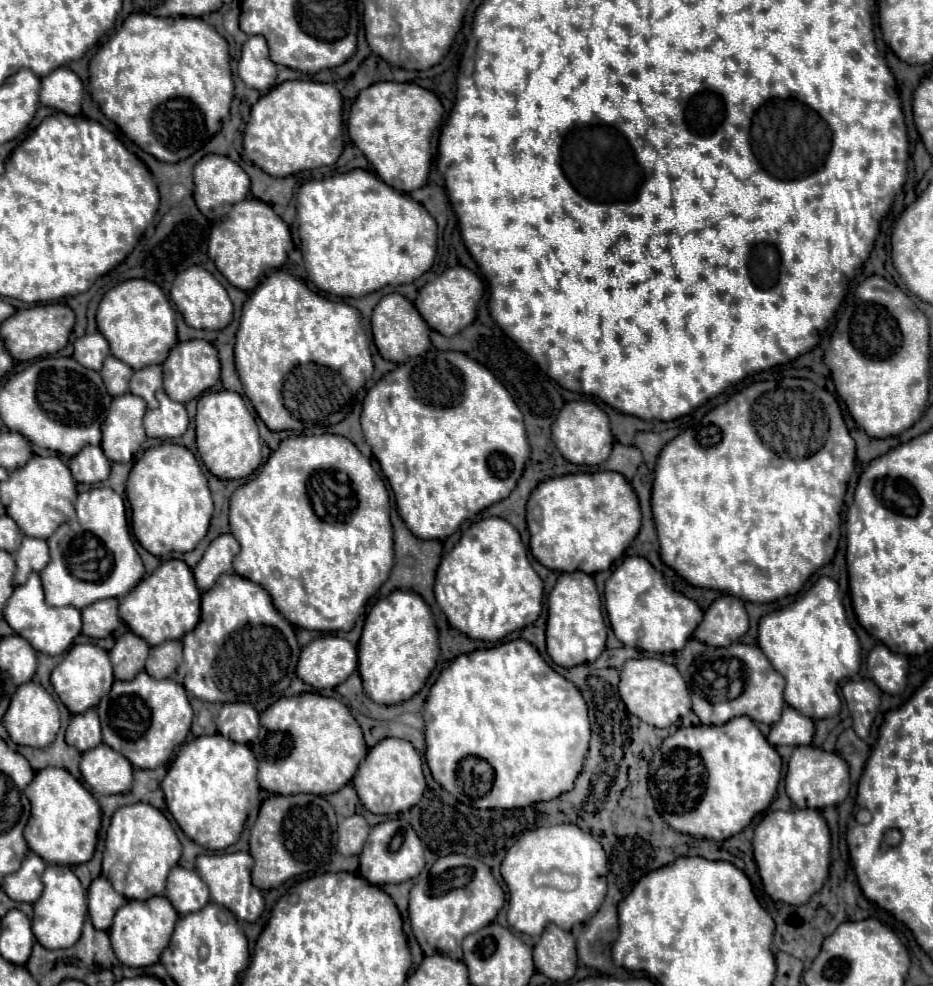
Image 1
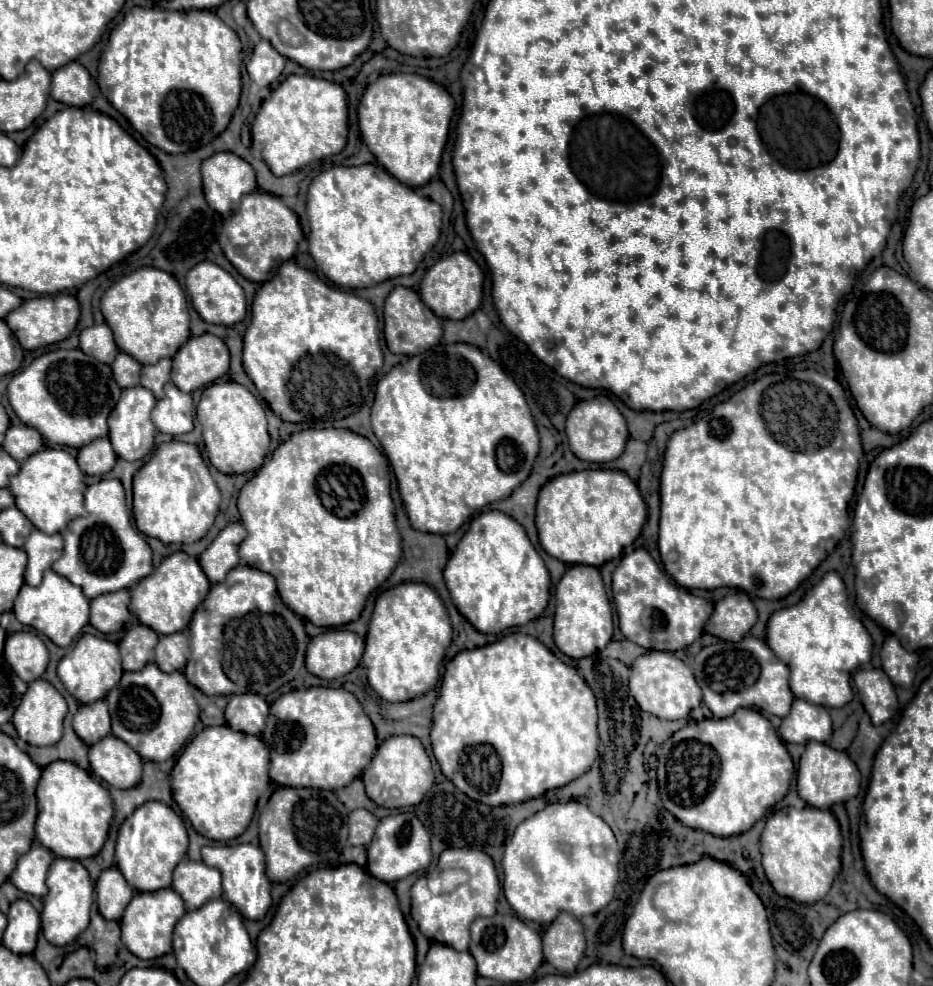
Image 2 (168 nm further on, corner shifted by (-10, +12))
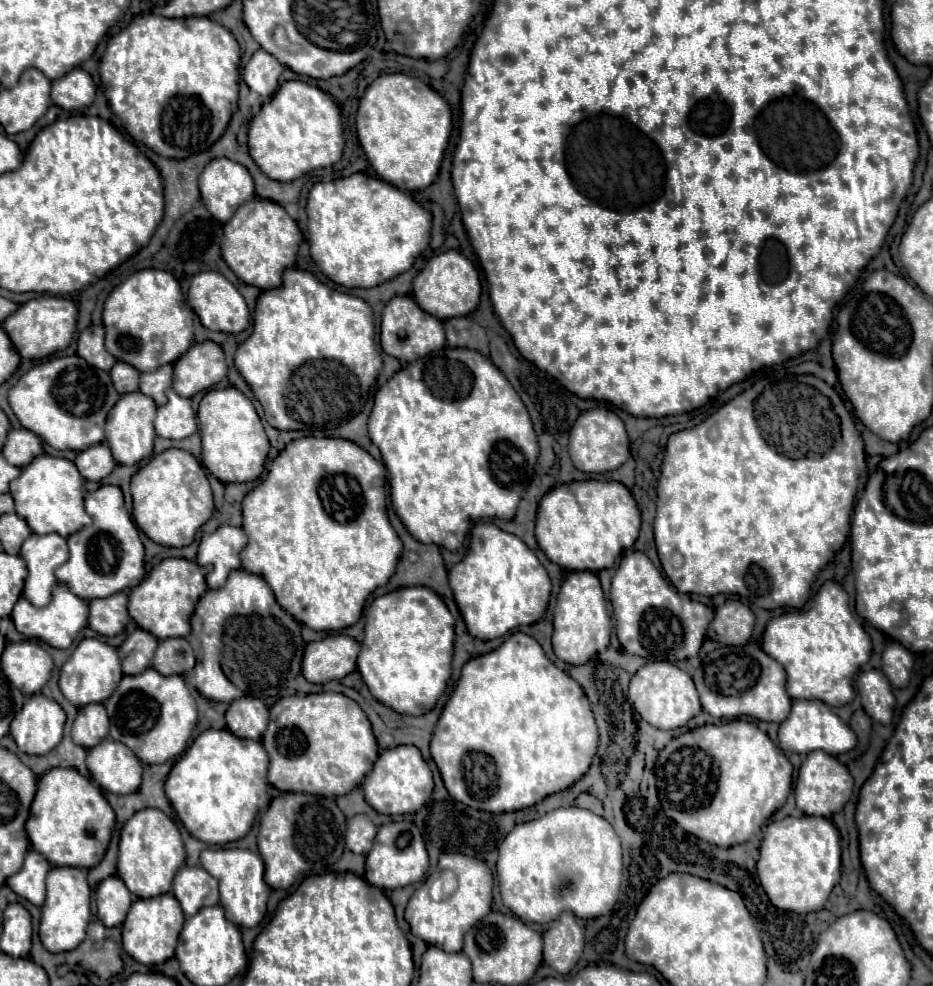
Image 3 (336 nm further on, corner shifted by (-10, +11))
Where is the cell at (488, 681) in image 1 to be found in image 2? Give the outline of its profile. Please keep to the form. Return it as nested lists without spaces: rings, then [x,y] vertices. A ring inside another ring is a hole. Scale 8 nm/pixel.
[[[514,632],[514,634],[508,634],[508,636],[504,636],[502,640],[498,640],[498,642],[492,642],[492,644],[486,644],[486,646],[480,646],[480,648],[474,648],[474,650],[462,650],[460,654],[456,654],[448,664],[446,664],[446,672],[444,672],[444,678],[442,678],[442,686],[440,686],[440,696],[438,696],[438,700],[436,700],[436,704],[434,704],[434,726],[432,726],[432,730],[430,730],[430,740],[432,740],[432,750],[434,750],[434,756],[436,756],[436,760],[438,760],[438,764],[440,764],[440,770],[442,770],[442,774],[448,778],[448,780],[452,780],[454,782],[454,786],[458,788],[458,790],[462,790],[464,794],[468,794],[470,798],[474,798],[474,800],[478,800],[478,802],[484,802],[484,804],[490,804],[490,806],[502,806],[502,804],[518,804],[518,802],[526,802],[526,800],[530,800],[530,798],[538,798],[538,796],[542,796],[544,792],[548,792],[548,790],[554,790],[554,788],[562,788],[562,786],[566,786],[568,782],[572,782],[572,780],[576,780],[578,776],[582,776],[592,764],[594,764],[594,760],[598,758],[598,744],[600,744],[600,740],[598,740],[598,730],[596,730],[596,722],[598,722],[598,714],[596,714],[596,698],[592,696],[592,690],[588,688],[588,684],[586,684],[586,680],[578,674],[578,670],[576,668],[572,668],[572,666],[568,666],[568,664],[564,664],[560,658],[556,658],[538,638],[534,638],[534,636],[528,636],[528,634],[520,634],[520,632]],[[484,746],[492,746],[494,748],[494,752],[496,752],[496,756],[500,758],[500,778],[498,778],[498,784],[486,784],[486,770],[488,770],[488,754],[484,756],[484,752],[482,752],[482,756],[480,756],[480,750],[484,750]]]

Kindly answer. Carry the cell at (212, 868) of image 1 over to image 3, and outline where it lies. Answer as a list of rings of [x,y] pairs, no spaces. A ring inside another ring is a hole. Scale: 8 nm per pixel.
[[[206,849],[200,853],[200,865],[220,883],[220,905],[228,921],[238,927],[256,927],[264,919],[270,889],[264,885],[264,863],[258,853],[246,849]]]

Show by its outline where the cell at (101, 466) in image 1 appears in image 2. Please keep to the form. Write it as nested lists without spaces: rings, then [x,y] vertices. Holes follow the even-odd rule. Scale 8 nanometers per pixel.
[[[108,438],[94,440],[78,452],[78,466],[84,474],[106,474],[116,462],[116,452]]]

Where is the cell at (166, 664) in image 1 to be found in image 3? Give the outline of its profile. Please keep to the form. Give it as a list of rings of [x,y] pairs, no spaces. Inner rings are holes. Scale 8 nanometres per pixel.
[[[164,639],[160,641],[152,667],[160,675],[182,675],[194,667],[192,647],[186,639]]]

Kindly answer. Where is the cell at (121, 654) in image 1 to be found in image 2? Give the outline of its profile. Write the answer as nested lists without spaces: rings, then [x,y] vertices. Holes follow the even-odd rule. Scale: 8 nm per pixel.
[[[132,626],[120,642],[120,656],[124,670],[140,670],[144,664],[154,660],[154,648],[158,644],[158,634],[144,626]]]

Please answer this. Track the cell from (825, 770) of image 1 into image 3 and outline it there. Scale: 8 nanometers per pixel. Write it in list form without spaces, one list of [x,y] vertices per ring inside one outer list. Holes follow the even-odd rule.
[[[820,751],[810,753],[800,767],[798,781],[794,787],[796,807],[804,815],[816,815],[816,817],[830,819],[834,813],[842,811],[844,805],[850,801],[852,787],[854,787],[854,779],[850,777],[848,769],[836,757],[828,757],[828,753],[820,753]]]

